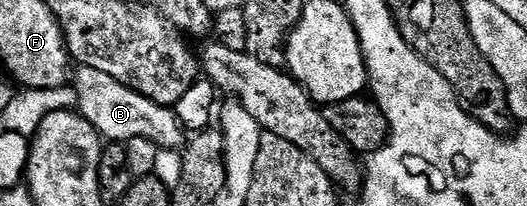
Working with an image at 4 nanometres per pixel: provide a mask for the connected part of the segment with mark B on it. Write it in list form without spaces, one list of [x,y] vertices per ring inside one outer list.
[[[79,65],[72,74],[72,89],[78,97],[77,113],[86,118],[107,143],[125,144],[136,137],[143,137],[163,150],[178,150],[183,145],[184,131],[171,107],[140,96],[140,92],[112,80],[108,72],[96,72],[96,68]]]

